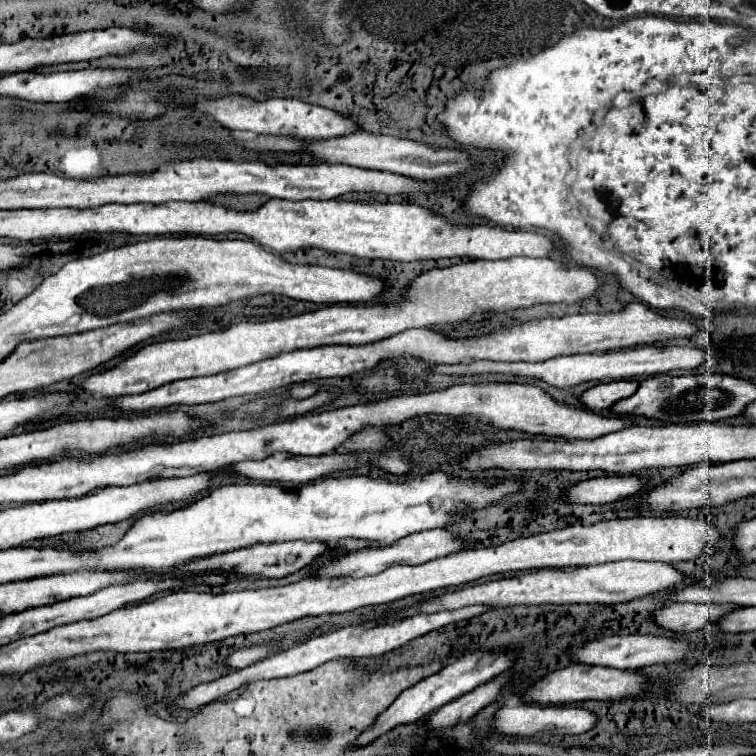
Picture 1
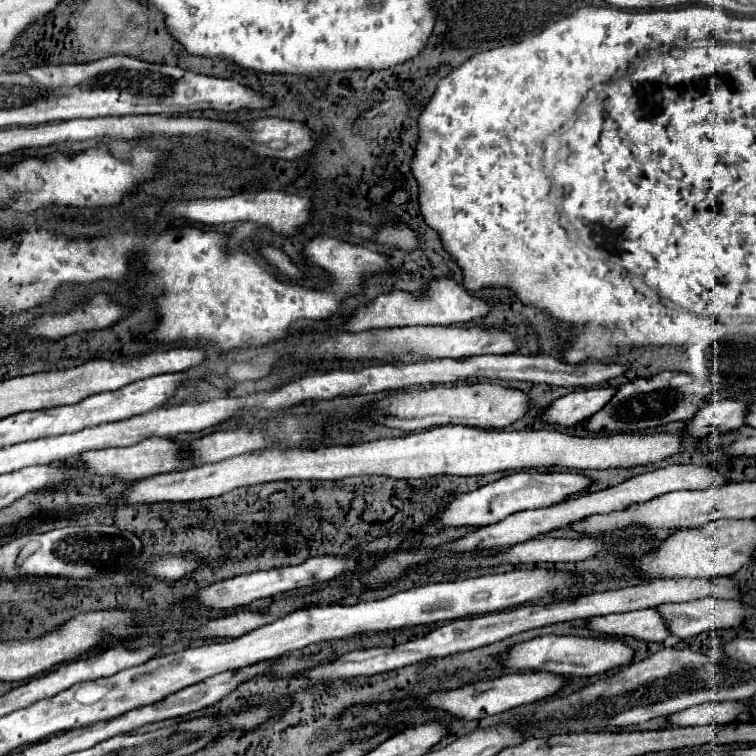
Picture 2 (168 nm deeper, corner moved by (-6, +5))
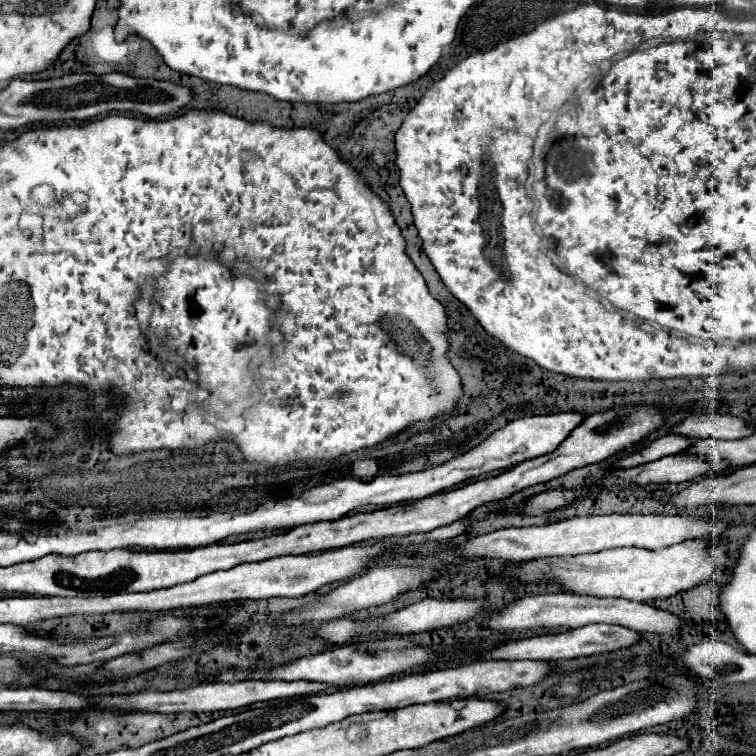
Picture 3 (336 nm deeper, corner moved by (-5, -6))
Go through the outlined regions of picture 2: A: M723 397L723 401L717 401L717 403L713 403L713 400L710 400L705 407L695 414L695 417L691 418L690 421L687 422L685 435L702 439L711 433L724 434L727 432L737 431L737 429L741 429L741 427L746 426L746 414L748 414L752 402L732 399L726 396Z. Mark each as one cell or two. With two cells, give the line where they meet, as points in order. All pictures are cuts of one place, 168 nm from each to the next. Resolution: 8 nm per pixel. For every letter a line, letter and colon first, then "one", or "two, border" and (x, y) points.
A: one

